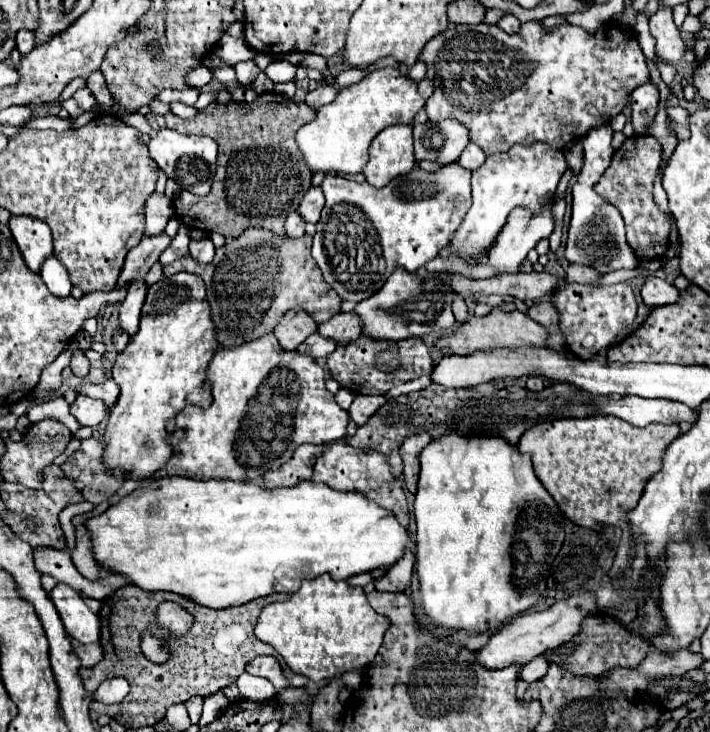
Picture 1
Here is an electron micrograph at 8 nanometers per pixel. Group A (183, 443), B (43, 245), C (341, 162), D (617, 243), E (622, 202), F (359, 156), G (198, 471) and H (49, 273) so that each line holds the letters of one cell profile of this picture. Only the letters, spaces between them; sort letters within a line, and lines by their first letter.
A G
B
C F
D
E
H

